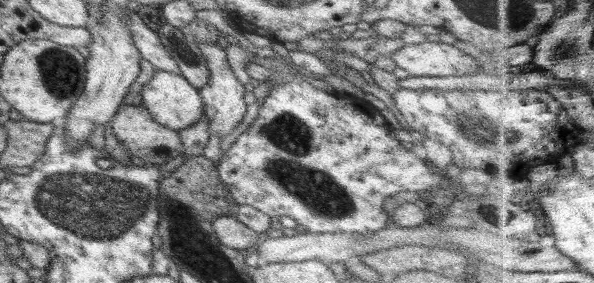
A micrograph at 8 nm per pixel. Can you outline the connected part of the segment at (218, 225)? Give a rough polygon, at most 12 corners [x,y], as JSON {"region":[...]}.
{"region":[[229,216],[211,222],[219,243],[246,250],[256,233]]}

